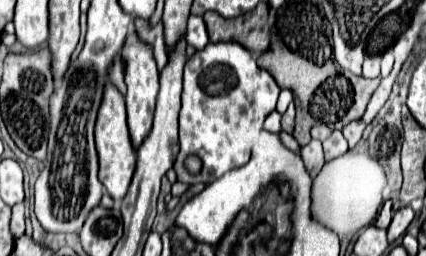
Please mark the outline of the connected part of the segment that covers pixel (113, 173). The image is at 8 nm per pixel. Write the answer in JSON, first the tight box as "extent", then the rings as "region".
{"extent":[94,81,136,201],"region":[[[108,81],[108,85],[104,85],[104,97],[102,97],[102,103],[98,109],[94,137],[96,137],[96,151],[98,151],[98,161],[100,161],[98,179],[114,201],[122,201],[122,197],[126,195],[128,185],[132,181],[132,173],[134,173],[134,165],[136,165],[136,151],[134,151],[134,147],[130,143],[130,135],[128,135],[124,97],[110,81]]]}

